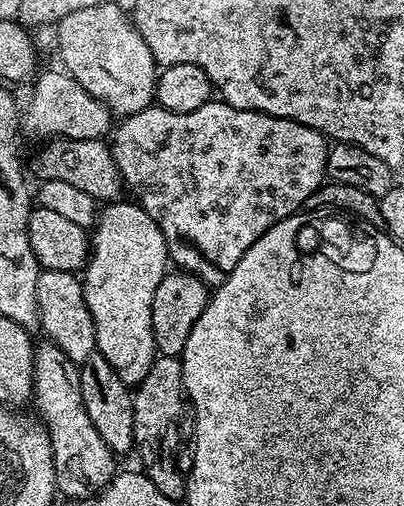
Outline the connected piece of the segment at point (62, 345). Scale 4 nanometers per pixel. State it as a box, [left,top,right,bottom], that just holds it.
[37,270,96,365]

